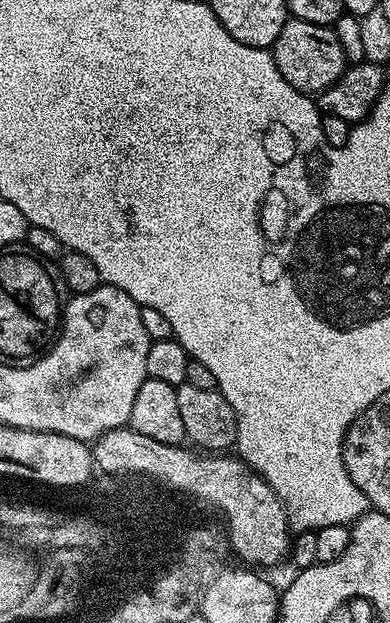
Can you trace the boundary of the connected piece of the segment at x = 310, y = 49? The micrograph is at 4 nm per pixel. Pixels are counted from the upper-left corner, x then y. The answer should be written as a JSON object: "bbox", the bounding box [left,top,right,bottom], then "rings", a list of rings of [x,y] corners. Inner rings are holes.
{"bbox":[271,19,347,94],"rings":[[[286,19],[271,51],[275,58],[275,66],[279,66],[279,74],[283,74],[283,78],[287,78],[287,82],[291,82],[295,90],[306,94],[319,94],[327,90],[345,73],[347,67],[343,46],[339,46],[336,31],[332,27],[315,22]]]}

